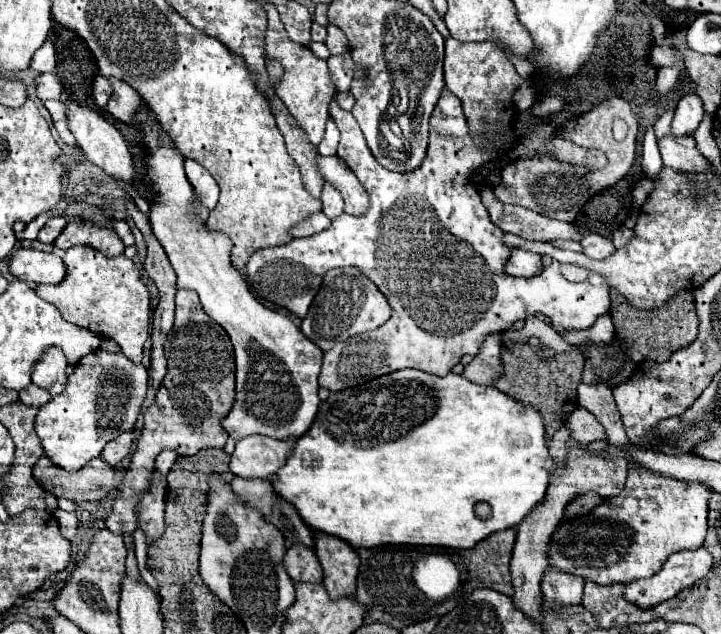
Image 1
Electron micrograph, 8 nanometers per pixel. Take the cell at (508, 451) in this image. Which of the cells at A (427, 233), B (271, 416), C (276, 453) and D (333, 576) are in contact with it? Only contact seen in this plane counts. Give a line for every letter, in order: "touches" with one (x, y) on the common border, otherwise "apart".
A: touches (391, 372)
B: touches (312, 421)
C: touches (285, 459)
D: touches (337, 537)

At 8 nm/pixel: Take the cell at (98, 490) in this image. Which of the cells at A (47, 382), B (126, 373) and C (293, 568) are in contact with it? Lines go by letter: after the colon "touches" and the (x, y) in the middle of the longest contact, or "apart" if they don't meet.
A: apart
B: touches (63, 468)
C: apart

